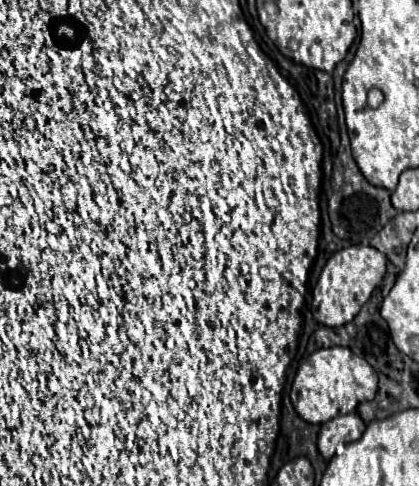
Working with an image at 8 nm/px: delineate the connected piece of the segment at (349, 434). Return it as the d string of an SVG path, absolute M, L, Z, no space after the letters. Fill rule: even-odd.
M358 413L339 415L321 426L317 447L325 459L344 453L346 442L358 440L365 424Z

